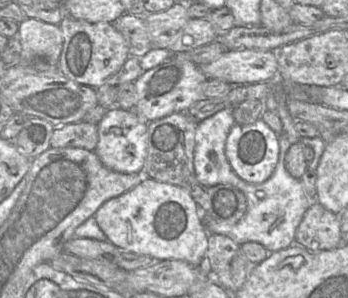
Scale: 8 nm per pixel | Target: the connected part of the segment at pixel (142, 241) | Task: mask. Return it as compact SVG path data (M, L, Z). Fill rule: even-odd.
M144 175L144 180L127 192L106 201L95 219L109 242L121 251L150 256L155 260L180 260L199 267L206 256L208 232L191 194L183 187Z

